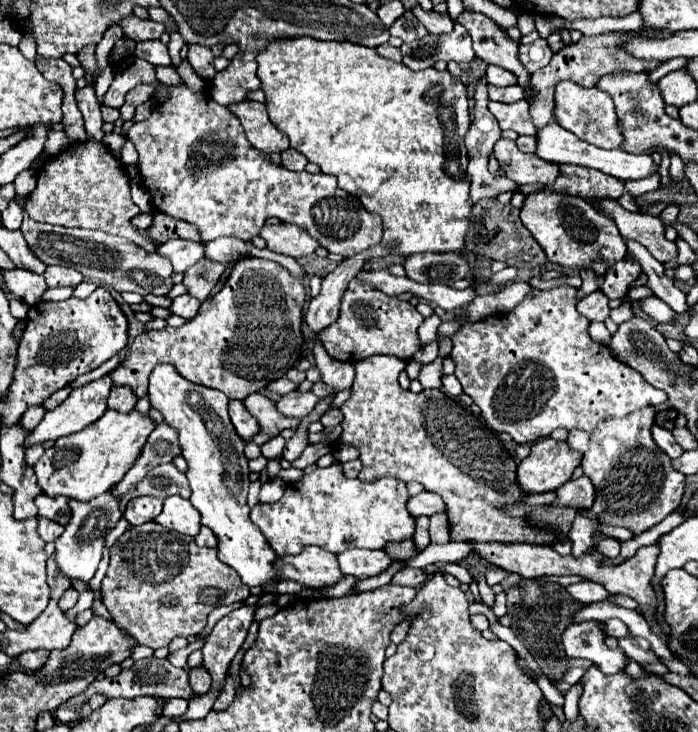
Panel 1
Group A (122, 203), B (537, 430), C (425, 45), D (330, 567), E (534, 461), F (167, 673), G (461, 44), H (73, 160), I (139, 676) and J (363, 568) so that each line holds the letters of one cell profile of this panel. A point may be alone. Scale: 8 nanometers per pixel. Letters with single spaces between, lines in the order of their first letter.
A H
B
C G
D
E
F I
J

